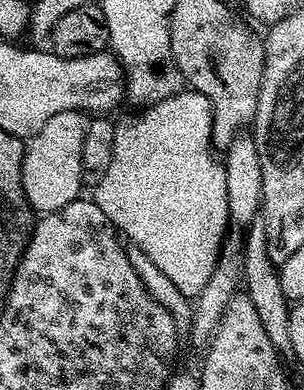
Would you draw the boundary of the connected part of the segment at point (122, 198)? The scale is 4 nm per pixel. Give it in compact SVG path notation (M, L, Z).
M182 89L176 95L154 103L151 107L144 108L137 115L129 115L126 119L120 120L118 118L116 120L115 146L111 148L111 165L108 167L105 176L92 188L91 198L94 203L99 205L99 209L103 209L103 213L107 213L107 217L113 222L113 226L117 228L118 232L126 240L129 238L165 274L166 281L179 294L186 295L189 301L193 301L201 294L203 285L207 285L207 281L211 281L211 273L217 267L217 257L221 253L221 244L225 242L227 228L230 226L225 168L222 160L218 156L217 159L213 156L215 153L212 141L213 106L207 97L199 92L192 89Z

